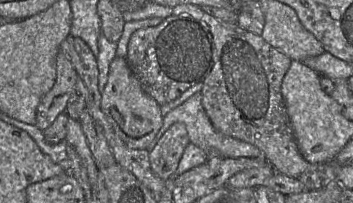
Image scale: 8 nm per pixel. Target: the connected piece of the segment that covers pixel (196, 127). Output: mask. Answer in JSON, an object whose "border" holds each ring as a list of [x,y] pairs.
{"border":[[[198,92],[191,96],[184,103],[171,110],[163,118],[163,125],[155,138],[153,139],[147,150],[150,152],[154,149],[162,135],[174,124],[183,123],[186,126],[189,141],[204,150],[209,156],[223,156],[229,158],[257,158],[262,157],[263,153],[256,146],[245,141],[235,139],[233,137],[224,135],[215,130],[209,117],[207,116],[202,105],[202,93]]]}

